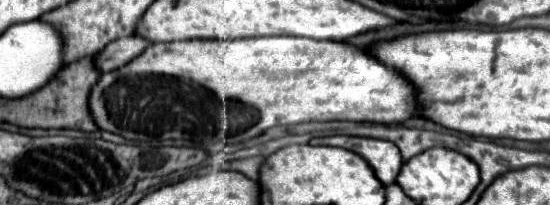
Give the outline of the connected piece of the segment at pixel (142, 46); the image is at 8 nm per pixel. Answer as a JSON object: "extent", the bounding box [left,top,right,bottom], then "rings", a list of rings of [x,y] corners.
{"extent":[96,36,152,72],"rings":[[[128,36],[114,40],[108,44],[100,54],[96,54],[96,64],[100,72],[112,72],[116,68],[122,68],[124,64],[132,62],[136,56],[140,56],[152,42],[148,42],[142,36]]]}

